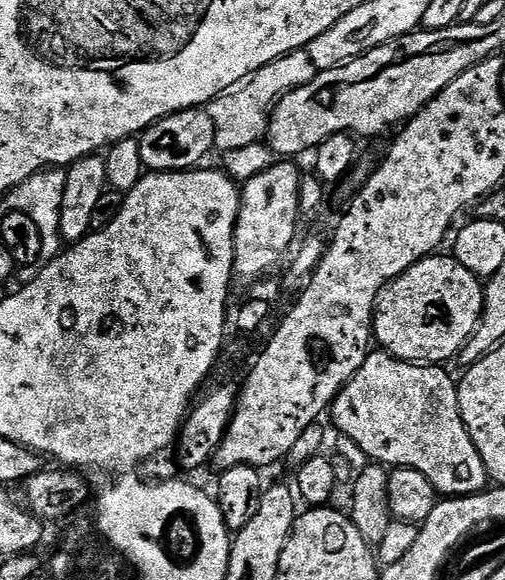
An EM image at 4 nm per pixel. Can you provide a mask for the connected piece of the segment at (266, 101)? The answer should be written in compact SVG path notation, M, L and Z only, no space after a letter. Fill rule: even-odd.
M308 48L296 49L267 63L267 67L259 67L259 71L255 71L226 93L221 93L207 106L209 114L215 119L216 148L221 149L222 154L227 154L239 147L251 147L251 143L261 141L269 132L269 117L279 99L311 83L311 79L315 79L318 72L315 59L311 59Z

